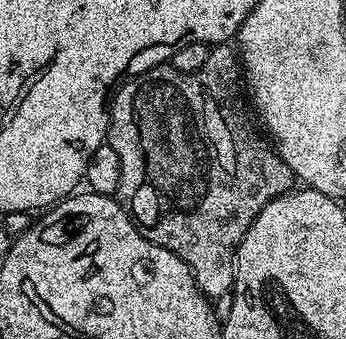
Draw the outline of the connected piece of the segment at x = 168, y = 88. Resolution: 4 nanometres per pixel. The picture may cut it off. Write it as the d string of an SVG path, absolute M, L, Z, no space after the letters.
M221 43L209 48L206 63L202 63L202 67L198 67L198 71L183 73L172 68L171 64L165 63L157 65L155 69L146 71L142 75L125 80L115 90L110 101L106 144L114 147L114 151L118 151L118 163L122 163L122 179L118 194L120 204L127 209L128 216L136 222L143 237L150 239L158 247L166 247L166 251L178 255L178 259L182 259L191 267L192 274L196 276L197 287L209 299L231 293L232 285L236 282L236 252L246 231L254 223L254 219L260 214L262 207L266 207L266 203L289 192L294 185L290 167L286 167L286 163L280 158L279 153L263 136L260 138L256 134L256 129L252 126L247 111L244 110L244 101L246 105L246 97L242 92L242 62L237 50L228 43Z

